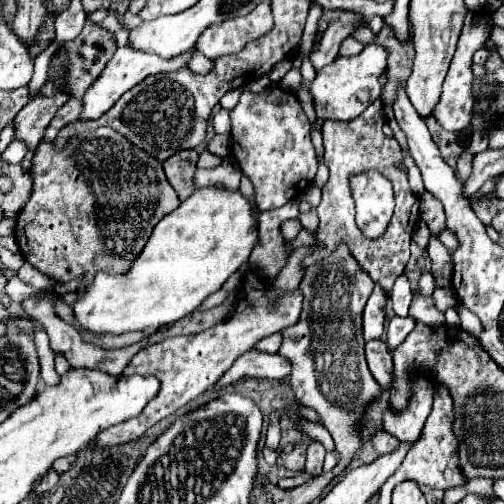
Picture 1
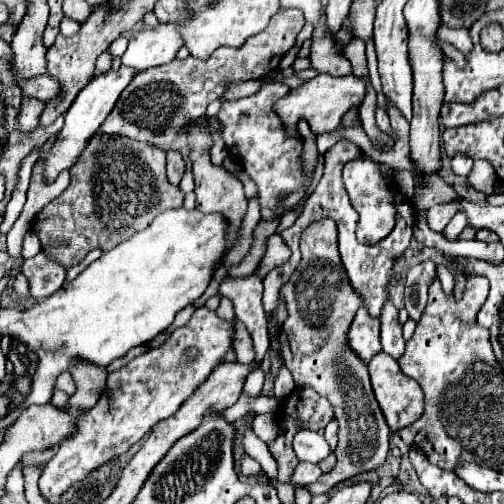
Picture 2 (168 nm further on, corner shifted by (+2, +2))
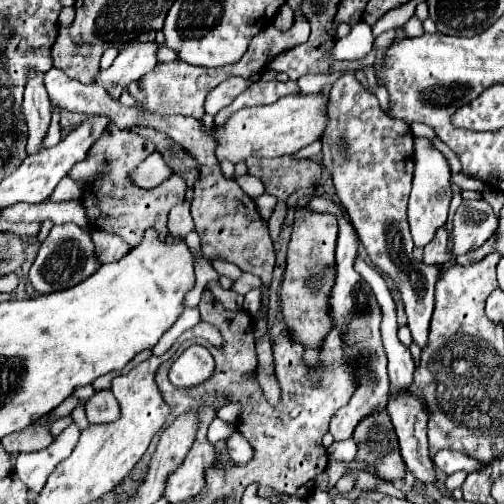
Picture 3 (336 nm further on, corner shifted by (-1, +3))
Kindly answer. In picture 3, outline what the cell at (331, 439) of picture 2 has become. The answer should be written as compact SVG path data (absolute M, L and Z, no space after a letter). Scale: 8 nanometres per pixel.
M311 197L307 207L315 213L335 213L339 221L339 239L337 239L337 279L335 287L331 291L331 311L335 319L335 327L345 333L347 339L347 355L359 355L361 357L361 373L359 373L359 387L351 401L341 407L333 417L329 425L329 433L335 441L349 439L355 425L363 419L363 415L375 413L385 407L385 399L389 395L389 381L387 381L387 357L381 345L379 335L379 321L381 321L381 309L375 301L375 295L371 295L371 287L367 281L355 271L355 259L359 253L359 237L355 233L355 227L351 225L349 217L343 213L343 209L333 203L329 197Z

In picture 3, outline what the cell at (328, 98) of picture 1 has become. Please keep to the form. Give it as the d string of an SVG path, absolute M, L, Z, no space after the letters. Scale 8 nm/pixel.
M293 93L293 95L285 95L279 101L271 103L271 105L261 105L261 107L247 107L241 109L237 113L233 113L229 117L229 121L225 123L225 127L217 129L215 127L215 139L219 143L217 147L217 159L229 159L231 163L239 163L245 161L249 155L255 157L281 157L281 155L291 155L297 153L299 149L311 145L313 141L321 139L325 129L329 125L329 97L323 93L311 93L311 95L303 95L303 93Z

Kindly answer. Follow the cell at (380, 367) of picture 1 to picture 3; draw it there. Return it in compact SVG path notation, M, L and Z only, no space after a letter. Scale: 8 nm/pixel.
M411 391L391 393L387 399L387 413L393 421L393 427L399 439L399 451L407 465L407 471L411 471L423 483L433 483L435 473L433 473L433 461L429 459L429 449L427 449L427 411L423 401Z

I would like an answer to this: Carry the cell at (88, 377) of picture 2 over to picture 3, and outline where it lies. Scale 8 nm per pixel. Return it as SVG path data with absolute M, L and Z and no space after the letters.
M109 389L95 391L91 399L83 403L89 423L111 423L119 417L119 403Z

